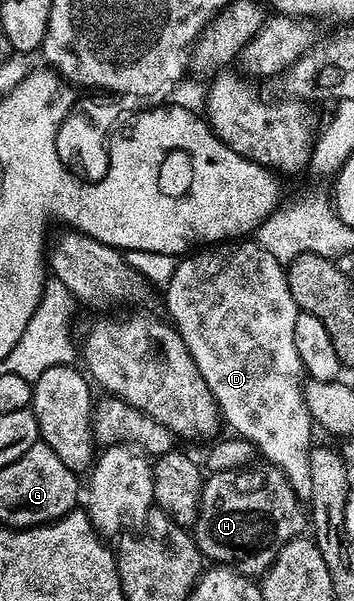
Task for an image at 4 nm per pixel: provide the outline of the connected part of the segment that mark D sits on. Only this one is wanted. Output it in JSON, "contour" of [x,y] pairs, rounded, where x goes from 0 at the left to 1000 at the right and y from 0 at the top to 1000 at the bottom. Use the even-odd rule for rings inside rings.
{"contour":[[[672,399],[633,403],[602,411],[554,418],[562,419],[545,426],[531,424],[514,428],[494,441],[489,463],[469,473],[466,506],[472,519],[483,526],[480,534],[486,541],[511,556],[514,567],[523,569],[525,579],[537,586],[537,592],[548,602],[556,604],[556,612],[568,619],[568,626],[579,631],[579,639],[590,642],[593,654],[602,656],[605,666],[616,672],[619,687],[627,700],[641,704],[667,717],[661,719],[672,727],[706,734],[718,747],[751,764],[746,765],[757,774],[777,777],[816,799],[828,819],[850,835],[876,834],[884,819],[881,799],[881,772],[879,754],[884,750],[884,737],[879,739],[879,725],[884,715],[890,717],[890,704],[873,689],[870,672],[862,669],[856,656],[856,602],[845,596],[845,587],[836,581],[831,567],[833,536],[847,522],[836,502],[828,501],[828,493],[816,484],[816,473],[811,466],[808,448],[771,423],[749,416],[729,401],[720,399]]]}

